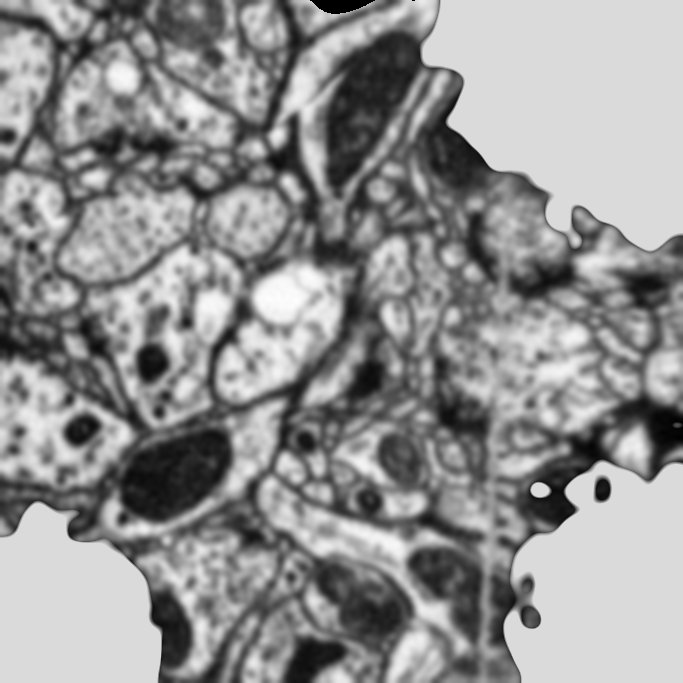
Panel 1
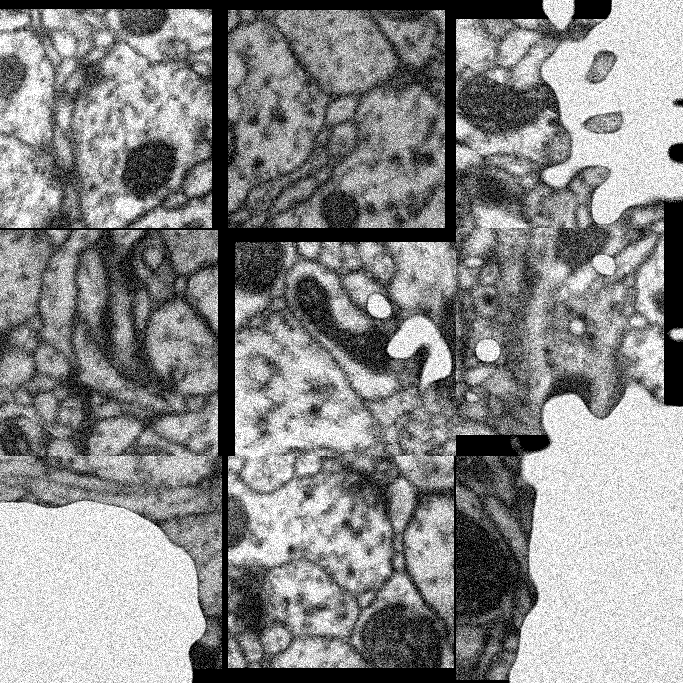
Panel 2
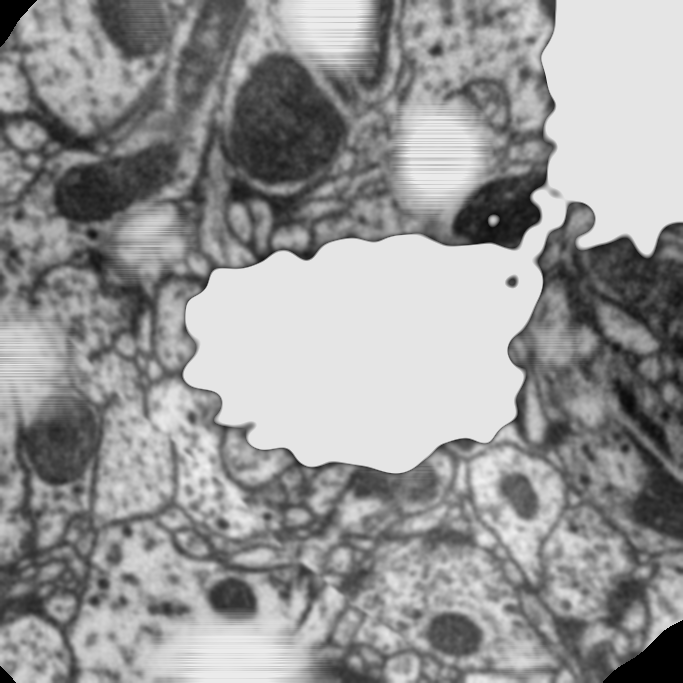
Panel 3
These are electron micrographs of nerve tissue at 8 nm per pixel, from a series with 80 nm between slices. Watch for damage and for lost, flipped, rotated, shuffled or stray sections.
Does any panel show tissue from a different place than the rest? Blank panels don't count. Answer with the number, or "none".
none

